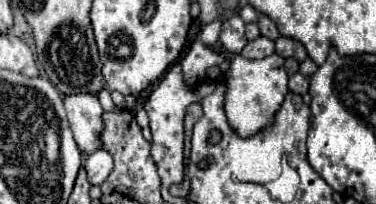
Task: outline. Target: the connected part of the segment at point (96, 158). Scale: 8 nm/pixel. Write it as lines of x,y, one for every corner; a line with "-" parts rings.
96,150
84,160
84,170
90,184
100,184
112,172
112,156
106,150

